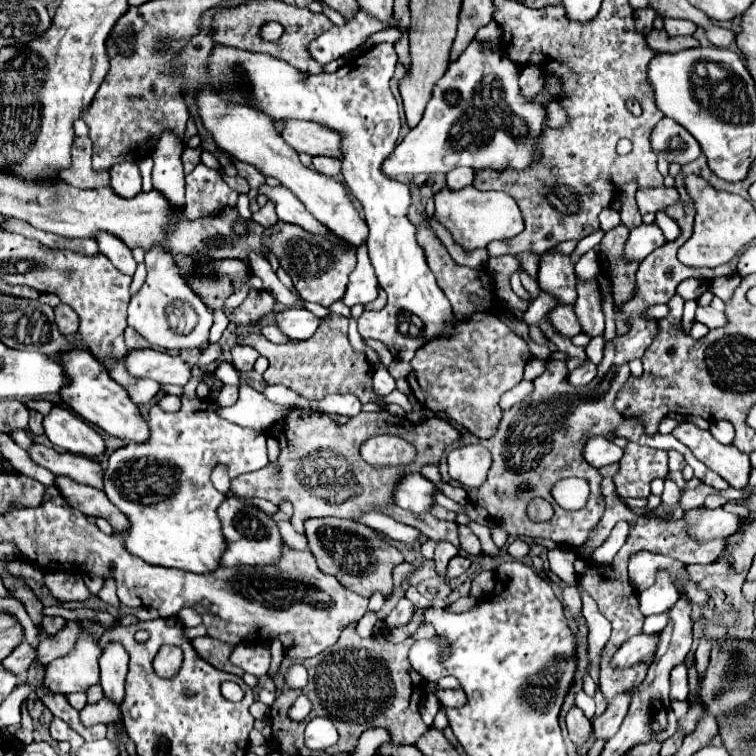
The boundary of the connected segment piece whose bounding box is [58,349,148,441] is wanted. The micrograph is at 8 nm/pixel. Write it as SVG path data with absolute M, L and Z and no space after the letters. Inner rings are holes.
M74 349L60 355L60 359L64 359L64 371L68 371L68 387L58 393L64 405L68 405L74 413L94 423L108 435L132 441L148 439L148 425L132 399L128 399L128 391L122 385L116 385L110 375L106 375L106 367L100 367L102 363L96 361L90 351Z

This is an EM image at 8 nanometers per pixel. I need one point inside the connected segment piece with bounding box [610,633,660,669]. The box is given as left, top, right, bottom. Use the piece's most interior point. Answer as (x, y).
(639, 648)

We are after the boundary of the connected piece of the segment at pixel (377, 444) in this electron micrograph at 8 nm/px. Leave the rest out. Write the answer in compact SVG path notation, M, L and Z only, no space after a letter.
M376 435L360 445L360 457L372 467L398 467L412 463L416 449L398 435Z

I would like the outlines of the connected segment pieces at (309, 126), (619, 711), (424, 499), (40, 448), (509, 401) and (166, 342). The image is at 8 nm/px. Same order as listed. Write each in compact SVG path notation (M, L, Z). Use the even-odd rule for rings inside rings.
M284 119L282 137L296 153L308 153L312 157L328 155L340 157L340 135L312 121Z
M618 695L610 705L608 709L594 719L592 723L592 735L594 739L602 739L602 741L608 741L612 739L612 735L616 735L616 731L620 729L620 723L630 707L630 699L632 695Z
M406 475L394 491L394 503L416 515L424 515L430 513L430 509L436 505L434 501L436 489L438 485L422 475Z
M32 443L28 455L34 463L46 467L54 475L66 475L78 483L102 489L102 467L88 457L74 453L56 453L54 449L40 443Z
M522 379L520 385L512 387L510 391L506 391L506 393L502 395L502 399L500 399L500 407L502 407L504 411L508 411L508 409L512 409L514 405L518 405L520 401L524 401L530 393L532 393L532 383L526 381L526 379Z
M152 247L152 251L146 253L146 269L148 277L140 291L132 297L130 307L128 307L128 325L136 329L152 347L161 347L165 350L196 349L204 343L208 343L208 333L212 327L212 311L196 299L194 291L186 285L186 281L180 277L174 257L162 251L160 247ZM170 315L198 315L196 323L192 329L182 329L172 325Z

